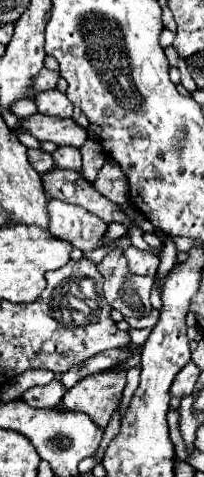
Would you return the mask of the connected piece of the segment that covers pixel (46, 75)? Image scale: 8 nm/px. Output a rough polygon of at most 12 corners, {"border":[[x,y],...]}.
{"border":[[43,68],[33,78],[33,92],[55,88],[59,72]]}

